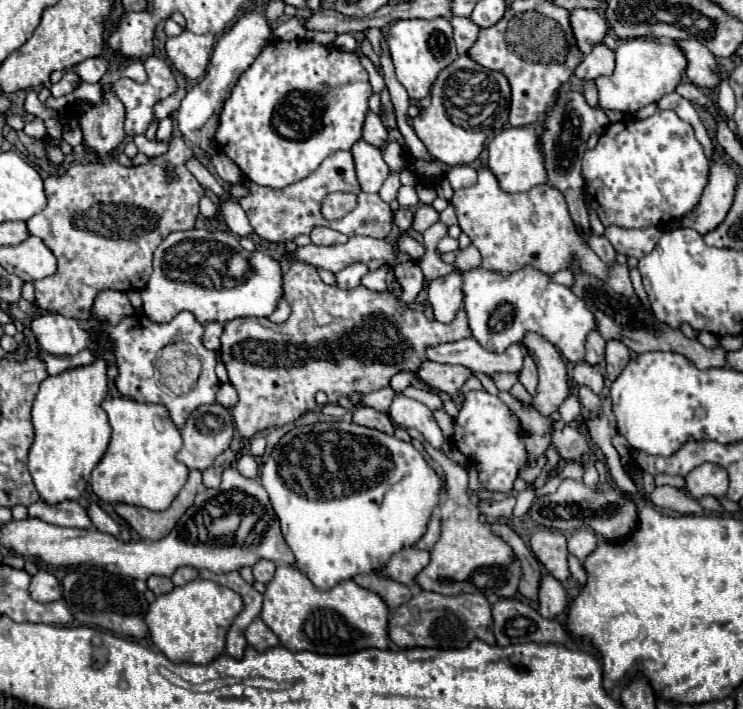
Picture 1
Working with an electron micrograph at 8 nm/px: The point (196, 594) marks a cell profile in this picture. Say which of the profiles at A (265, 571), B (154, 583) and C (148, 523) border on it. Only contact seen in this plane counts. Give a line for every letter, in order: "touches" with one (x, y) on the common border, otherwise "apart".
A: apart
B: touches (166, 592)
C: apart

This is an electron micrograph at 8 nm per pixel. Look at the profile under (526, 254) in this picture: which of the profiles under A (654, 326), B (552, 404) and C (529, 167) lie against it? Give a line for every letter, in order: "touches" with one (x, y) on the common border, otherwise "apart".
A: touches (605, 283)
B: apart
C: touches (507, 191)

